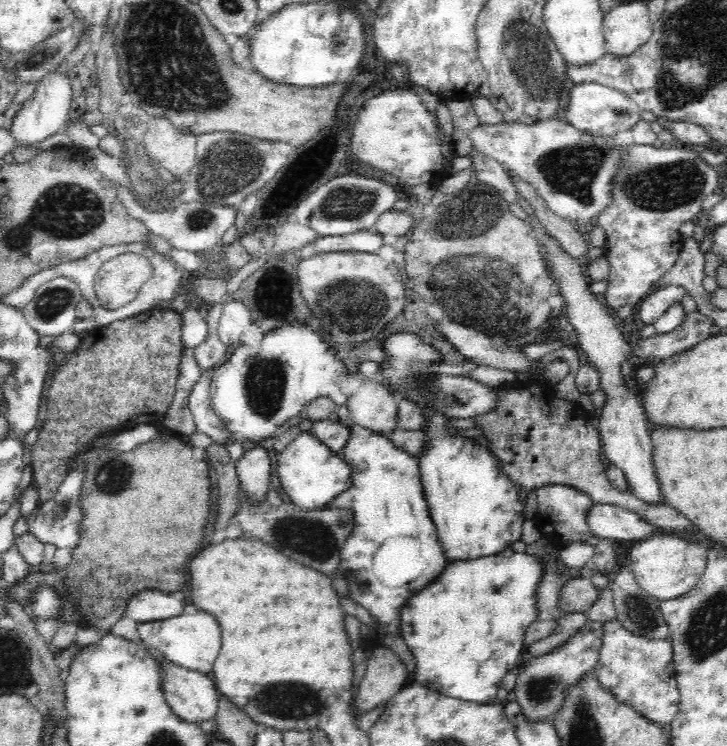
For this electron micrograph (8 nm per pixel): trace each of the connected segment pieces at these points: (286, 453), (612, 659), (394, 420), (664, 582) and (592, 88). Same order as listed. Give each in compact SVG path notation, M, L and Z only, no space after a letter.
M310 430L302 431L278 455L278 478L282 490L288 494L293 504L303 511L319 511L328 508L331 500L348 490L352 484L352 471L342 455L330 450Z
M617 619L604 623L604 636L601 652L594 671L599 679L599 684L604 690L610 690L620 702L628 703L628 706L639 711L644 718L651 720L656 725L664 727L670 725L672 719L679 713L679 688L673 672L666 669L668 663L673 660L672 643L668 638L652 640L628 633Z
M363 379L359 389L347 397L346 403L354 425L372 429L381 435L391 435L399 428L398 399L382 384Z
M660 534L632 546L628 565L640 589L658 601L680 598L695 589L707 567L708 545L682 536Z
M595 82L573 84L566 100L564 119L579 132L592 137L614 138L618 133L631 131L641 120L641 109L631 98Z

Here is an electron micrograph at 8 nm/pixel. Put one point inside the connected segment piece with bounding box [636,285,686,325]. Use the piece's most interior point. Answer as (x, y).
(654, 305)

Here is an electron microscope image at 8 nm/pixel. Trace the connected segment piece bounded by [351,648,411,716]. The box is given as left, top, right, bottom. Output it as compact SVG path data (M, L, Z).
M376 648L375 652L376 654L367 663L367 670L361 683L355 687L351 703L355 716L370 712L384 704L411 678L410 672L394 651L388 648Z

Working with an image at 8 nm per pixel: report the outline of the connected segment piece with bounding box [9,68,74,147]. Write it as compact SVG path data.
M55 68L48 70L39 80L37 89L21 104L20 110L11 121L10 135L18 141L18 145L24 145L24 147L42 143L52 137L70 121L70 103L73 102L73 96L74 90L68 80L68 74L56 72Z

